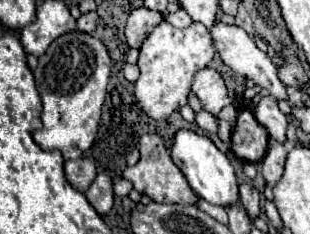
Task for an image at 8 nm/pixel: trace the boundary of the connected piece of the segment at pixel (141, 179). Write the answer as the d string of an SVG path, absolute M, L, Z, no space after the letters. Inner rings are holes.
M157 133L143 135L139 141L139 151L141 151L141 161L133 167L127 167L121 175L123 179L131 181L139 193L147 193L153 201L159 201L159 203L179 203L179 205L195 205L197 203L199 197L189 187L181 169L171 161L167 147L163 145L163 139Z

